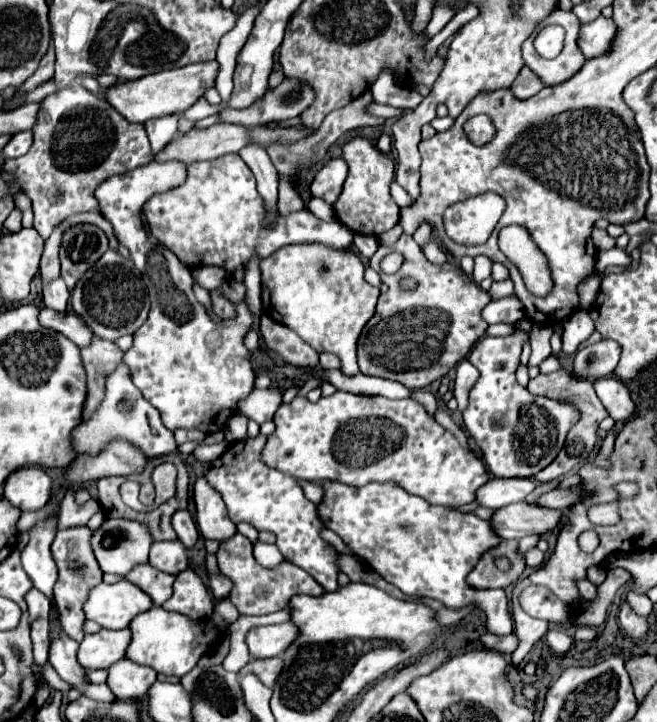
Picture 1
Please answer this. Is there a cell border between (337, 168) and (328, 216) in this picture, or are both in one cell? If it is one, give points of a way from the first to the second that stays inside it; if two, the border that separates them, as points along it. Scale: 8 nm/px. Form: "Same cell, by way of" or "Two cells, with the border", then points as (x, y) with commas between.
Two cells, with the border (310, 198), (315, 197), (318, 199), (323, 199), (326, 200), (329, 204), (333, 205)

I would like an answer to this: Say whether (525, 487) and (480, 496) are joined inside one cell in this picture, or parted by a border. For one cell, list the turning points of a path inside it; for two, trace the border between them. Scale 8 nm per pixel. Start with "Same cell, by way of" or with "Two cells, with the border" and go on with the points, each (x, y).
Same cell, by way of (502, 488)

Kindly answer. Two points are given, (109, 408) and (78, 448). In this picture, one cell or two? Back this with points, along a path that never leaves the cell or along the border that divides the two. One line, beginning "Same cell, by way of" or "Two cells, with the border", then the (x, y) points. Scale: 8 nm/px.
Same cell, by way of (98, 429)

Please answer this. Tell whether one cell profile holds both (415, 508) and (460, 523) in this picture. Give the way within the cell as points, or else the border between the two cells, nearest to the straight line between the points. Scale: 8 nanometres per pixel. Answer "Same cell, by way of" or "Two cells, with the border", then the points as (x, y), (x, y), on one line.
Same cell, by way of (410, 517)

